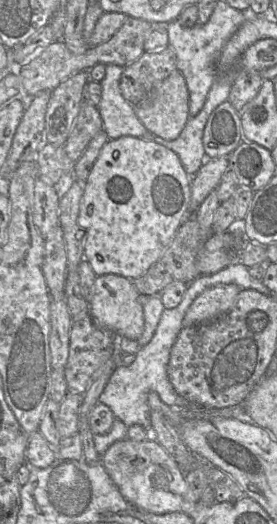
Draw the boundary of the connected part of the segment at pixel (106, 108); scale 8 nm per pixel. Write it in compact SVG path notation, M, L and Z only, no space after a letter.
M106 65L105 77L100 81L101 100L97 106L109 139L122 136L142 138L148 131L135 113L132 104L124 99L120 91L120 78L123 68L118 65Z

